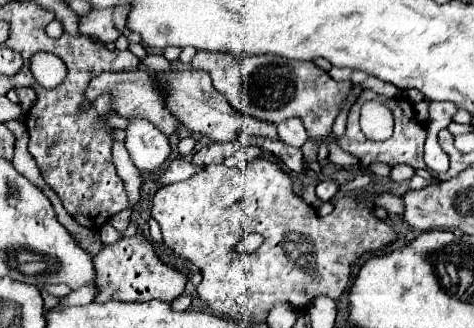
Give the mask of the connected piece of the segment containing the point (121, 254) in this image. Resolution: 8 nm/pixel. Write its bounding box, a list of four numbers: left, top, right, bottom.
[93,236,187,304]

